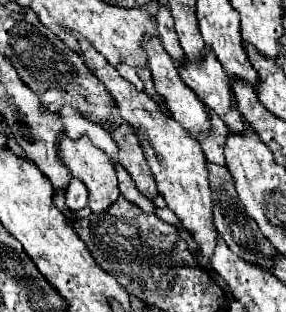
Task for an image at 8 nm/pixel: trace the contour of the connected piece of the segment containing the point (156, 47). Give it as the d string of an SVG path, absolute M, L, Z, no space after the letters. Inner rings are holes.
M159 39L143 41L143 47L147 49L147 55L149 55L149 71L153 75L155 89L163 97L163 101L165 101L171 117L175 121L179 121L183 125L183 129L189 131L189 135L207 133L211 129L207 107L199 101L199 97L195 97L195 93L191 93L191 89L187 89L187 85L183 85L183 81L181 81L181 77L179 77L179 73L175 69L175 63L171 61L171 57L167 57L167 53L163 53L163 47L159 45Z

